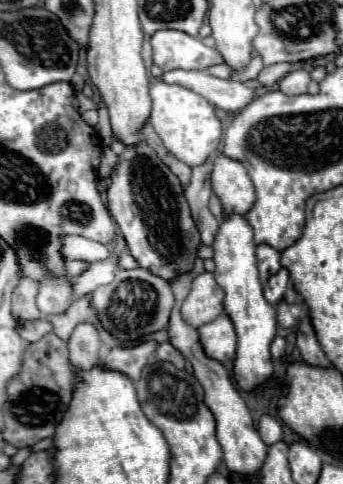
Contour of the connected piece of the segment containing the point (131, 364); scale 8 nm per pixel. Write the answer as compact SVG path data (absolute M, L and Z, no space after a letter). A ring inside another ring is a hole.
M143 341L133 347L113 347L111 353L103 359L103 365L107 369L121 371L133 381L137 381L137 377L141 375L141 367L153 357L157 347L157 341Z

